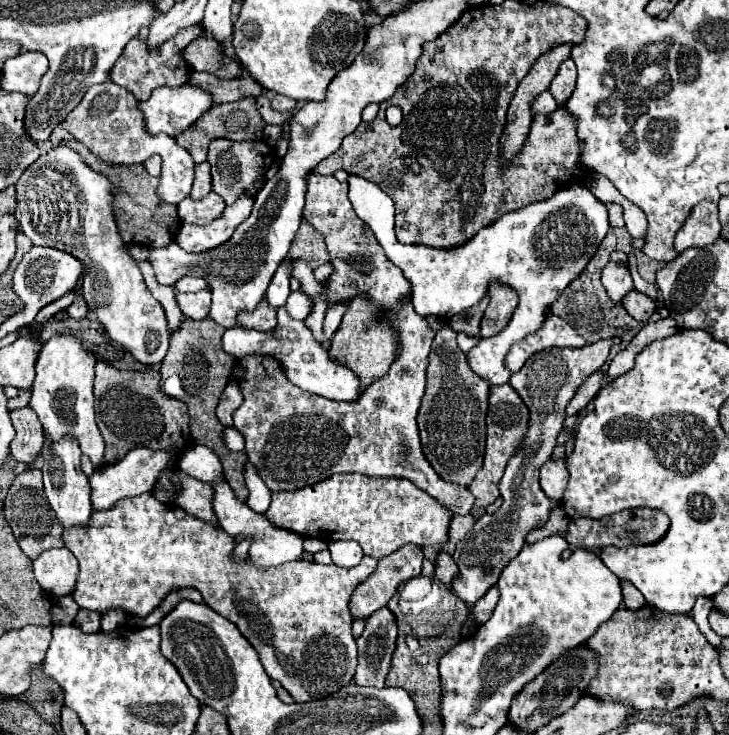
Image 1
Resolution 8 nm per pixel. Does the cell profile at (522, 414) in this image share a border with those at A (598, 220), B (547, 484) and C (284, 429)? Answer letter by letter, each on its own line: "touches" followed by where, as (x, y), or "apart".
A: touches (499, 384)
B: apart
C: touches (473, 496)

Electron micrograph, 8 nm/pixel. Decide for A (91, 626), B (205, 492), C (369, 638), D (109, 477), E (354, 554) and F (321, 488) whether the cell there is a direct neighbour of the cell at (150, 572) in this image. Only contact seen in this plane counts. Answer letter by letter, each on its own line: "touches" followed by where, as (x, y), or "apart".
A: touches (90, 610)
B: touches (193, 515)
C: touches (356, 660)
D: touches (120, 500)
E: touches (347, 567)
F: touches (371, 557)

